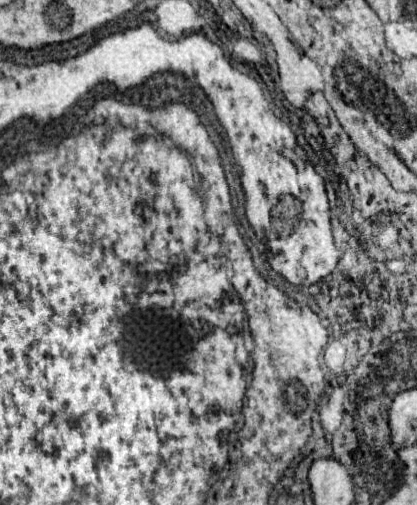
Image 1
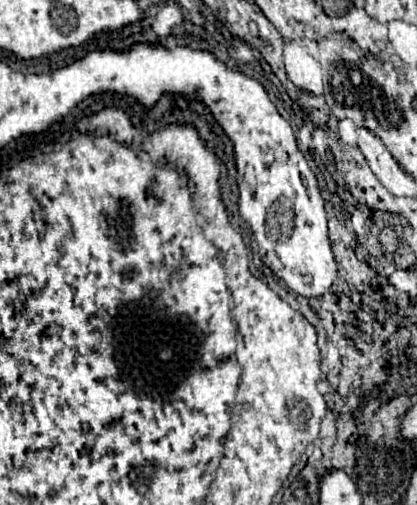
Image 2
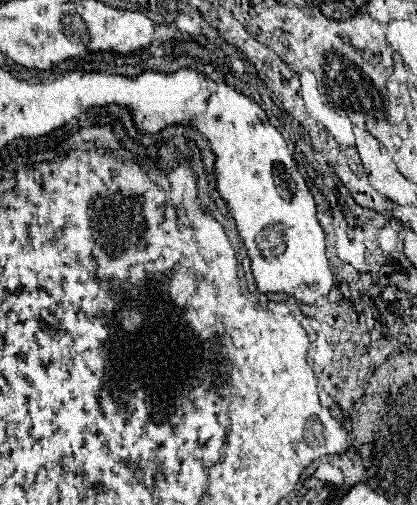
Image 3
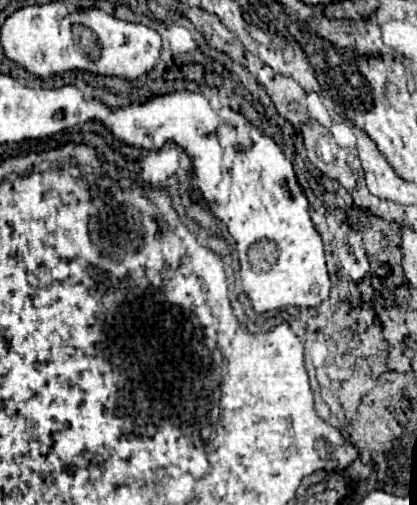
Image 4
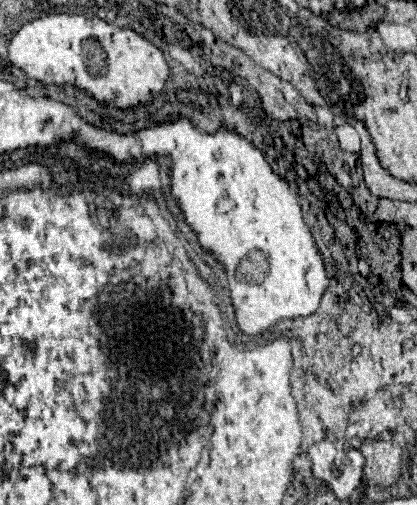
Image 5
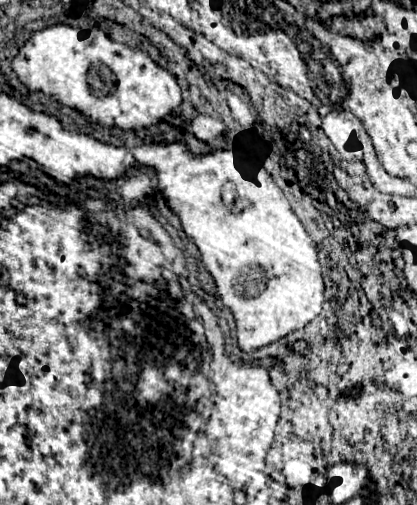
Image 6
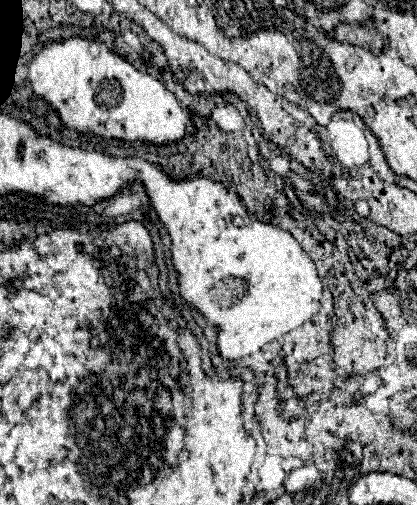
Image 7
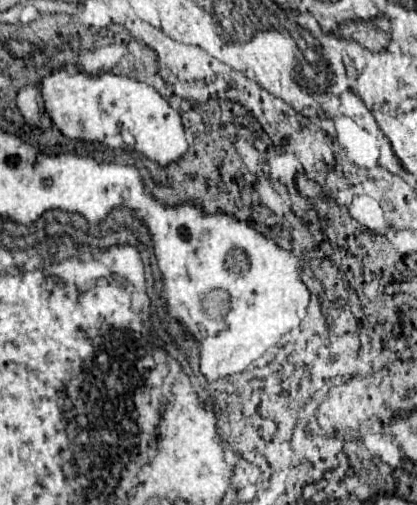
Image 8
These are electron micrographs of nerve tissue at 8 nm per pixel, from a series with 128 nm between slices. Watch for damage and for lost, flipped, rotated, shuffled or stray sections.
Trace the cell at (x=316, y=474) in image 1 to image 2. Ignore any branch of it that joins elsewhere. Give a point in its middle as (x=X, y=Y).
(x=339, y=502)

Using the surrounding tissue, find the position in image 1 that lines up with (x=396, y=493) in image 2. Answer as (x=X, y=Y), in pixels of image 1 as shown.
(x=405, y=494)

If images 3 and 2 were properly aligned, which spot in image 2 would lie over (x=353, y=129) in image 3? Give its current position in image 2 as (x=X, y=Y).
(x=352, y=126)

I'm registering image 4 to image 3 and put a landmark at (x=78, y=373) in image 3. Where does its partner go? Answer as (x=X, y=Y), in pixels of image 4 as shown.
(x=78, y=373)

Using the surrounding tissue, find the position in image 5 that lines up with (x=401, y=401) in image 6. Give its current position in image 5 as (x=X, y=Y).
(x=408, y=403)

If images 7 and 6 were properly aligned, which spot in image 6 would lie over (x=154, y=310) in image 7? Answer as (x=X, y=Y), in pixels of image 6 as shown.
(x=163, y=308)

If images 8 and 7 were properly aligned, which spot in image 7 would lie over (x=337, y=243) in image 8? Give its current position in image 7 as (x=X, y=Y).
(x=338, y=242)

